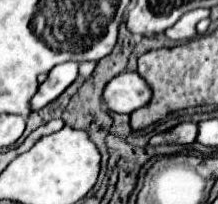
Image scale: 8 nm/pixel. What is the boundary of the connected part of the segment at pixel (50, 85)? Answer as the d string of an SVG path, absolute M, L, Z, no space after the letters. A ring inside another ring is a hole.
M61 63L49 71L49 77L39 85L39 91L31 99L33 111L43 109L51 101L55 101L77 77L77 63Z

